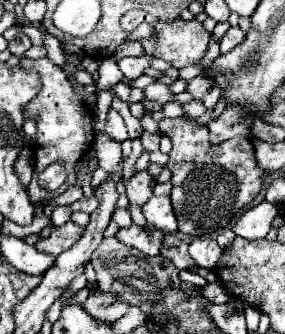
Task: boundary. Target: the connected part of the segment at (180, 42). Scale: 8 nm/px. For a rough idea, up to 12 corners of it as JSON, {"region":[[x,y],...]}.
{"region":[[157,20],[153,54],[173,68],[197,64],[209,34],[197,20]]}

